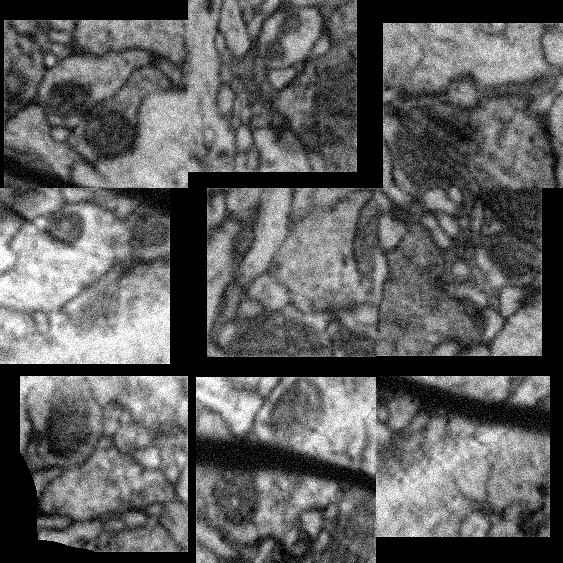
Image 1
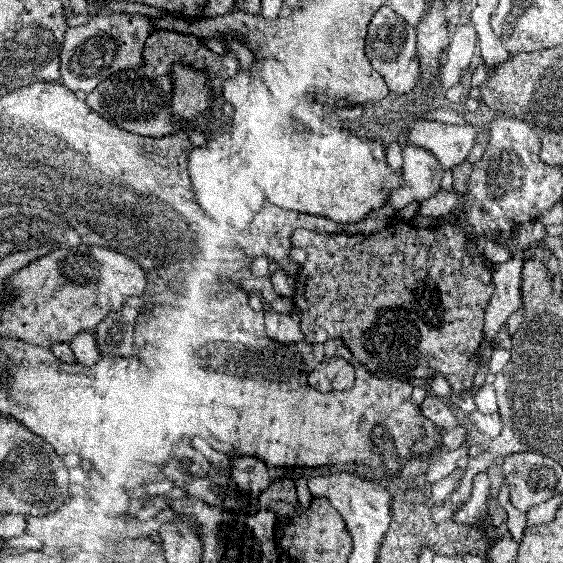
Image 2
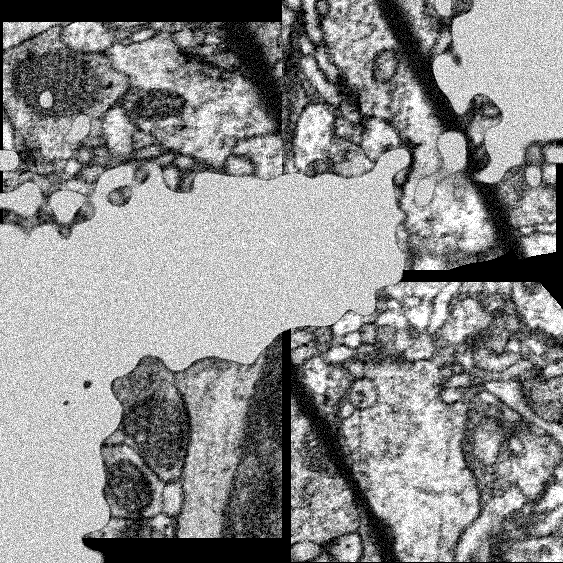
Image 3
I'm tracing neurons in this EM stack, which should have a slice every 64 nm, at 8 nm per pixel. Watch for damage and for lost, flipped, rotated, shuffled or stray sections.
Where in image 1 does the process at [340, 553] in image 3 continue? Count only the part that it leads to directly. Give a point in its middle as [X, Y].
[472, 479]

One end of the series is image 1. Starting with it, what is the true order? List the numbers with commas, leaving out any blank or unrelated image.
1, 2, 3

